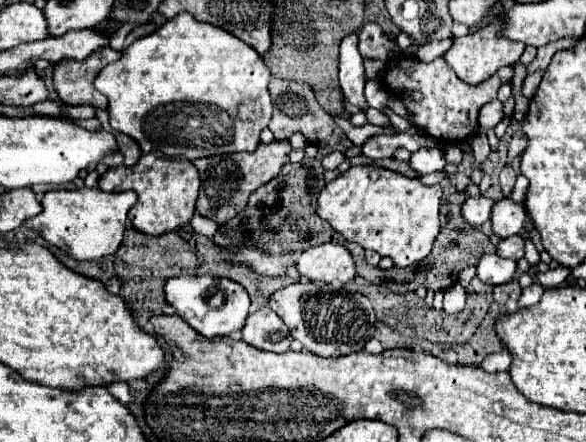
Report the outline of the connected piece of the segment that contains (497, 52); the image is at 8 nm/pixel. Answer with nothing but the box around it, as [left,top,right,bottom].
[442,19,526,85]

